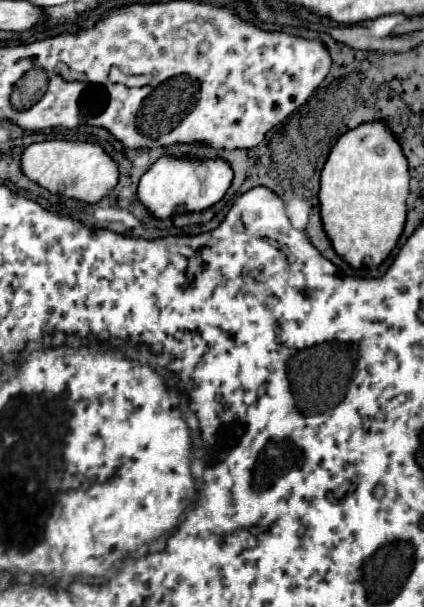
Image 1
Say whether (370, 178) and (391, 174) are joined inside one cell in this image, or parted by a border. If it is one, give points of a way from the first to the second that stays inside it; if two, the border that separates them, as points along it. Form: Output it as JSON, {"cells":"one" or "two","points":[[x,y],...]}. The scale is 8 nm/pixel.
{"cells":"one","points":[[381,176]]}

